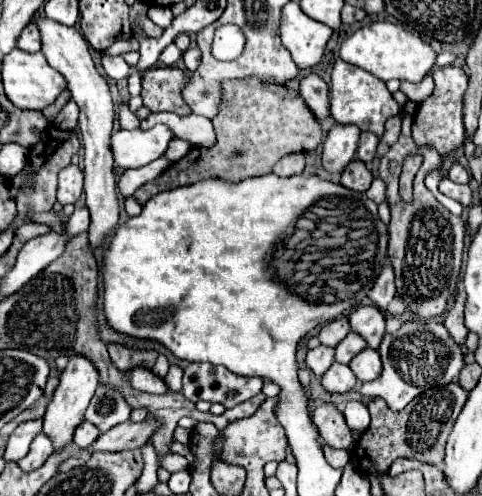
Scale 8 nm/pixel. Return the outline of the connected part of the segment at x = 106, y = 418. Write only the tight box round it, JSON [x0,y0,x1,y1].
[86,385,132,433]

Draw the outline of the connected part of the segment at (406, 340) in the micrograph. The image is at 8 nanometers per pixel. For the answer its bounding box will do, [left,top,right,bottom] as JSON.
[358,319,464,411]

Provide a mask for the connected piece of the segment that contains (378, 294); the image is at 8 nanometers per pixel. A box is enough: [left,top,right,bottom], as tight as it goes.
[368,261,396,311]

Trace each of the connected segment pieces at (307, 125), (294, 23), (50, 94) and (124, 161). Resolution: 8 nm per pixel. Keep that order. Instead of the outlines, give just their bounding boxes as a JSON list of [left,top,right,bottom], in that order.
[[134,79,322,205],[280,3,332,69],[2,49,66,111],[112,125,174,169]]

